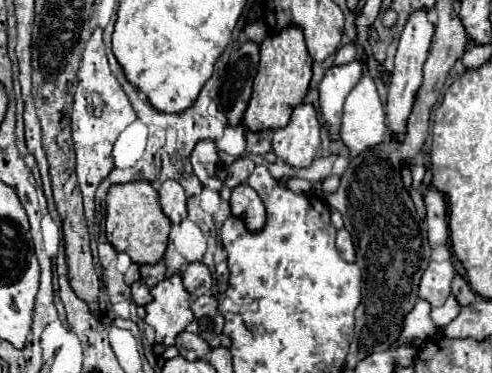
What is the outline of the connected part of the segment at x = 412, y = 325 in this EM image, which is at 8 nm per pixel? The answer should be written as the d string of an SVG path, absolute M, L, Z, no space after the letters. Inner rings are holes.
M418 300L414 304L414 308L404 316L402 320L402 332L398 336L398 340L390 346L390 348L398 348L398 346L404 346L404 344L410 344L414 338L418 340L428 340L436 334L436 326L430 318L430 302L426 300Z

